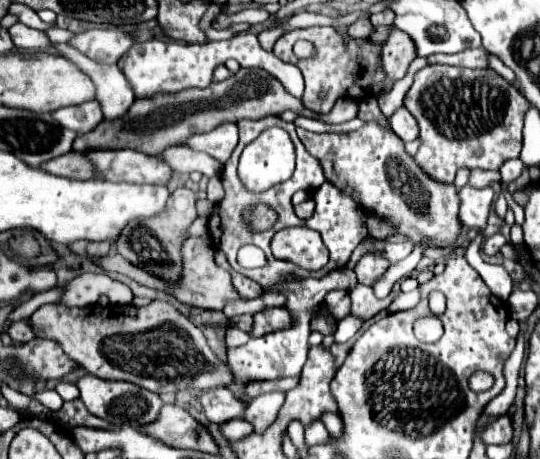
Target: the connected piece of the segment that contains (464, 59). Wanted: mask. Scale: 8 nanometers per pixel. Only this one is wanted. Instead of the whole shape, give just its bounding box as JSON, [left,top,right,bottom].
[429,47,489,69]

